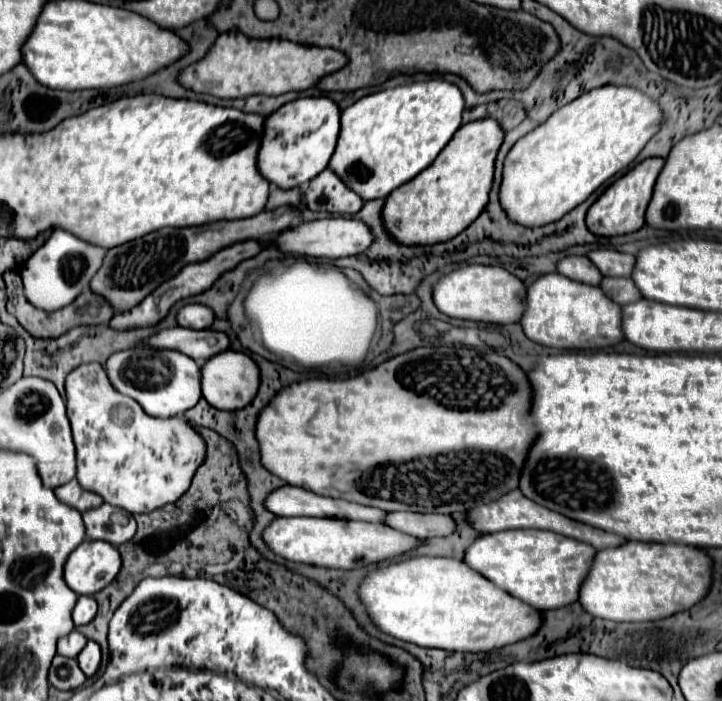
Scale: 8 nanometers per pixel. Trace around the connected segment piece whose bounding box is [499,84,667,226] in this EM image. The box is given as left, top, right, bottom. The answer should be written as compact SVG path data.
M601 86L553 112L507 154L501 206L523 226L559 220L585 202L605 180L627 168L667 120L657 100L631 86Z

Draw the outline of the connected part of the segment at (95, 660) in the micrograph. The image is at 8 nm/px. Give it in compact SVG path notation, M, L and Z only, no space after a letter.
M89 640L85 644L85 648L79 652L77 656L77 662L79 662L79 668L83 670L85 676L93 676L101 664L101 648L97 642Z

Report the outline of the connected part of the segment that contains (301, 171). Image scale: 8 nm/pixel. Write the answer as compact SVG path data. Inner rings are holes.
M327 96L297 98L281 106L271 116L267 116L263 142L257 156L257 166L263 178L267 178L283 190L299 188L311 182L311 178L315 178L329 166L339 138L339 118L339 106Z

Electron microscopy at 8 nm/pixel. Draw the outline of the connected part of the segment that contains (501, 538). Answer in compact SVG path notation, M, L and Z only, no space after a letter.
M507 530L479 536L463 556L463 562L507 594L537 610L553 610L579 598L581 580L587 576L595 548L549 530Z

